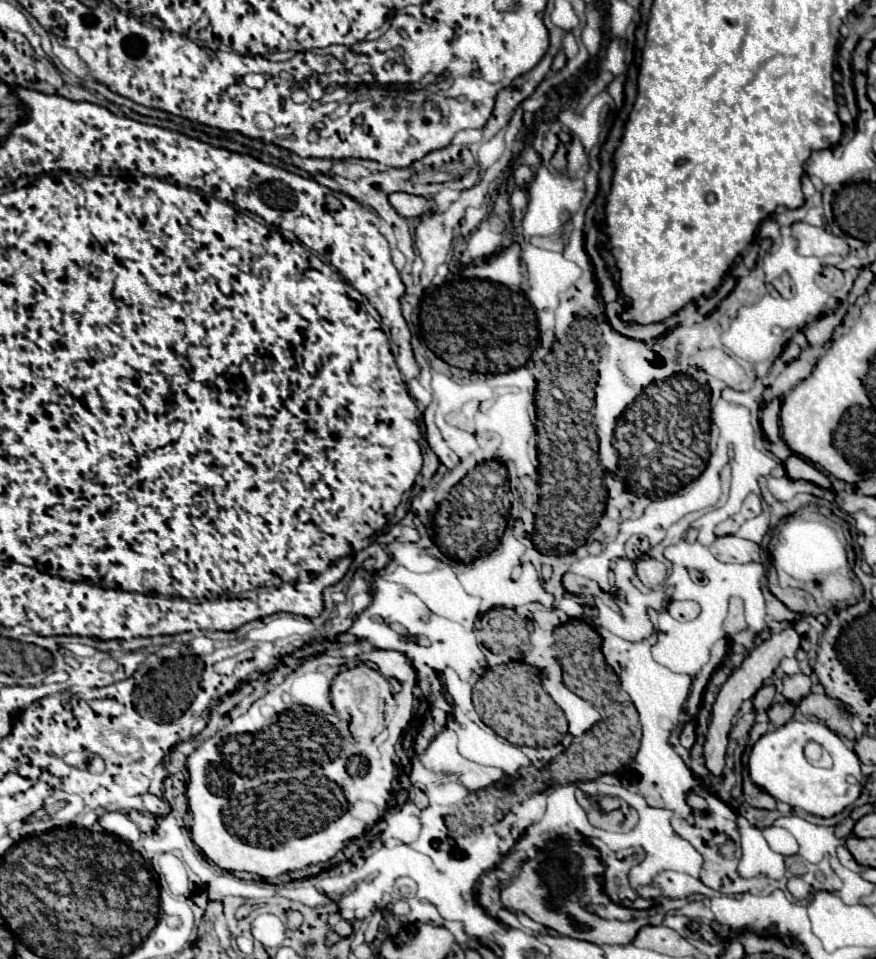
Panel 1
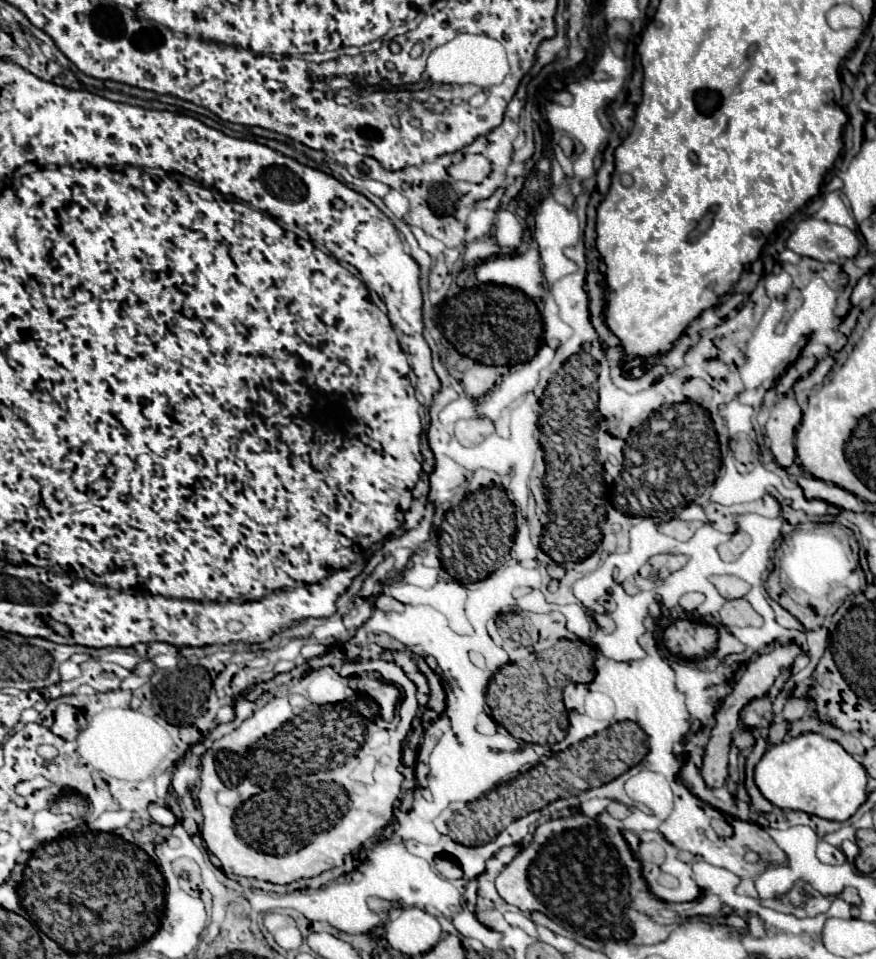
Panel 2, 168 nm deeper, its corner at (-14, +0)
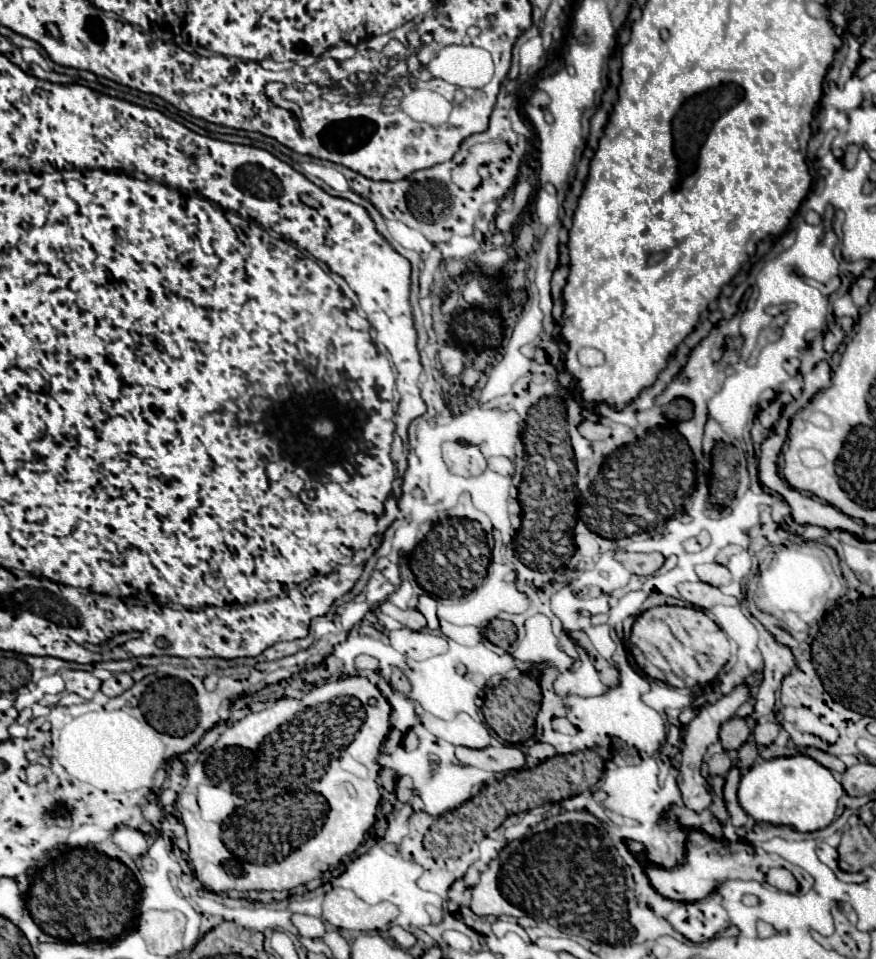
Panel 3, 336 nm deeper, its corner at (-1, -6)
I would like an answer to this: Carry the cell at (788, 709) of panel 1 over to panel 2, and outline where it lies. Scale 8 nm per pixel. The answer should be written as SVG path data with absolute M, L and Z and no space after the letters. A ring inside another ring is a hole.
M775 719L773 723L771 723L771 727L769 727L769 733L767 733L767 741L769 743L781 743L783 739L785 739L785 735L787 735L787 729L789 729L789 723L787 721L783 721L783 719Z

